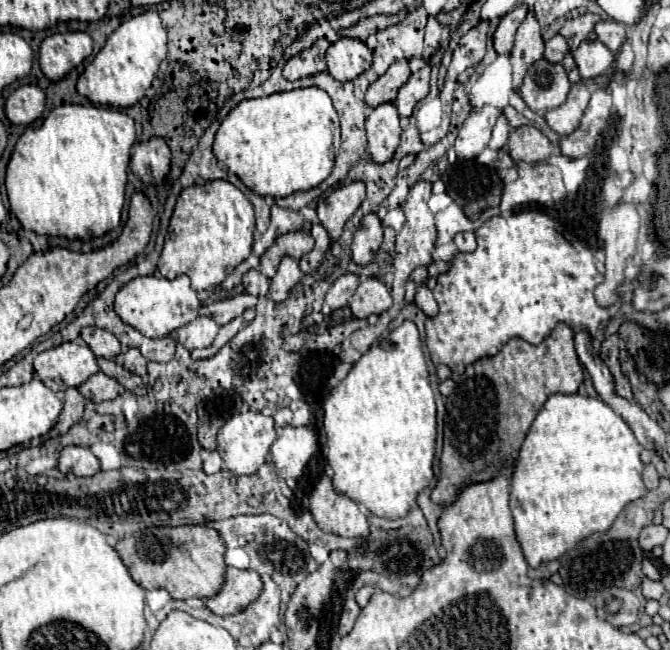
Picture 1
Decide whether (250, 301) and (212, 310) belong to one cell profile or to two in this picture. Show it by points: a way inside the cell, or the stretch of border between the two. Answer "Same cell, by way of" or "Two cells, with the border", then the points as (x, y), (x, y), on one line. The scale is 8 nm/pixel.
Same cell, by way of (231, 308)

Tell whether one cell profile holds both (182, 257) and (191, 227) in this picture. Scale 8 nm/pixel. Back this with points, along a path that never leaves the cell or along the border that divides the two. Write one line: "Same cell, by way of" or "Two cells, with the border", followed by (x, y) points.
Same cell, by way of (184, 242)

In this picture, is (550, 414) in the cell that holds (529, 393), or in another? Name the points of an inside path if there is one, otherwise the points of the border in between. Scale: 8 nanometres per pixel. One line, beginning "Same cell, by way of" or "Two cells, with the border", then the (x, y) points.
Two cells, with the border (528, 431), (538, 412), (540, 412), (541, 407), (544, 406), (545, 399), (554, 394), (569, 394)

